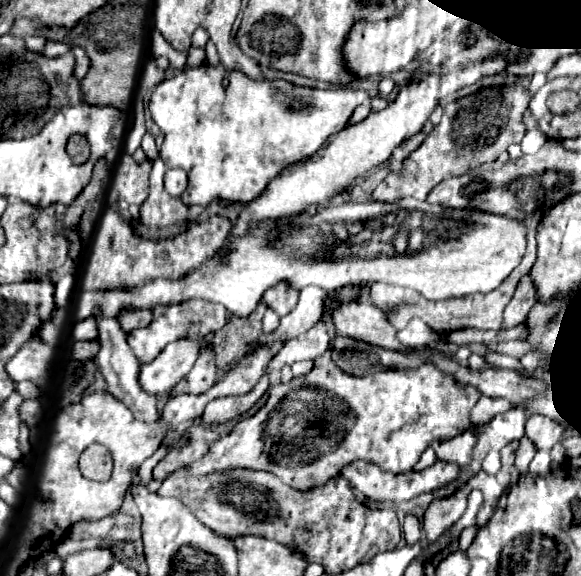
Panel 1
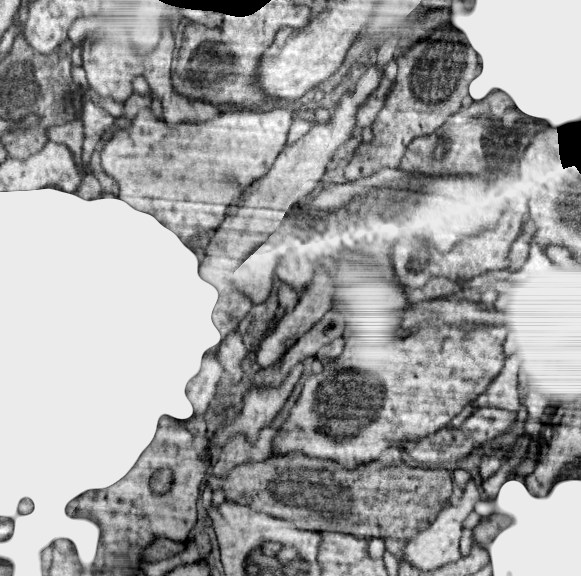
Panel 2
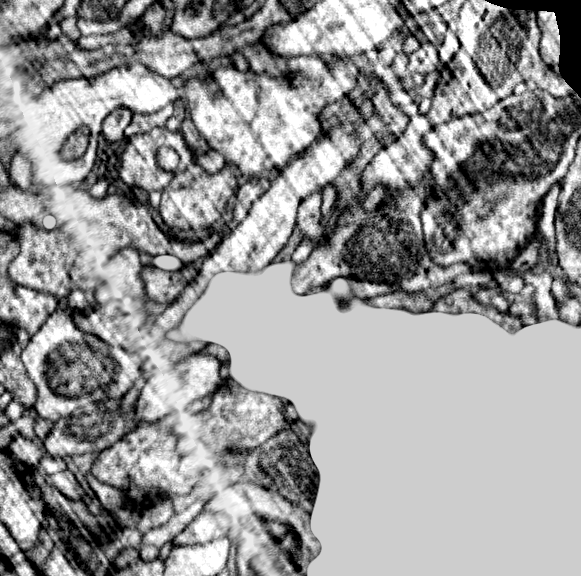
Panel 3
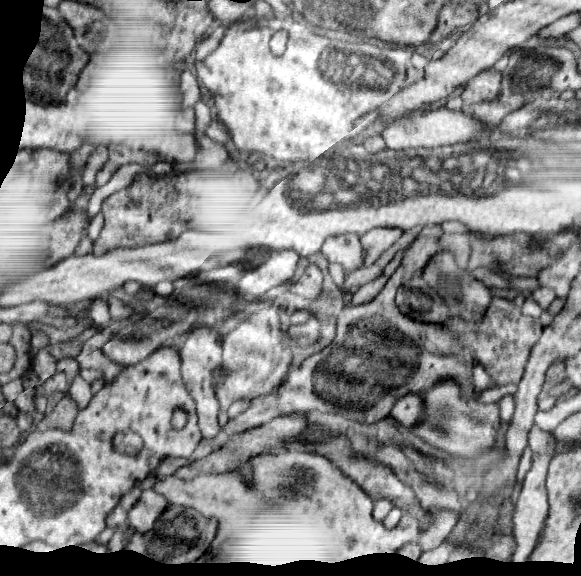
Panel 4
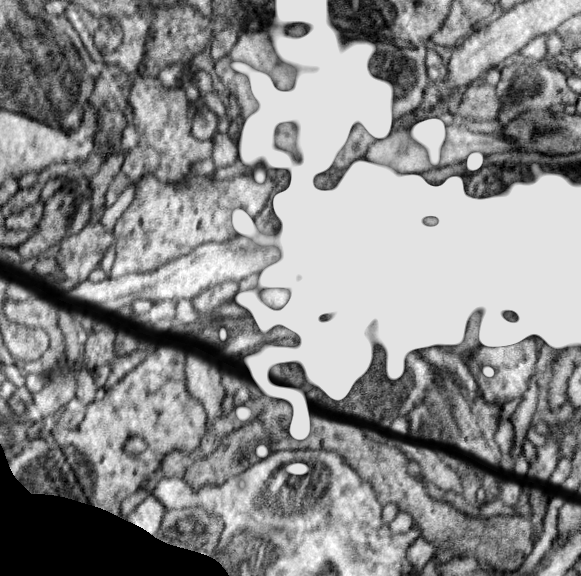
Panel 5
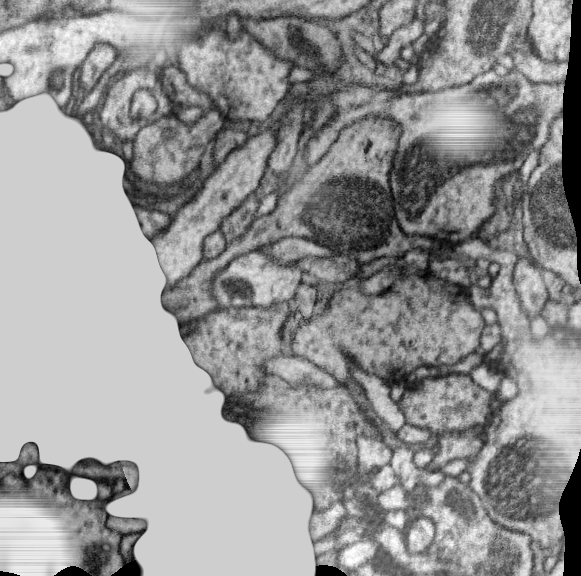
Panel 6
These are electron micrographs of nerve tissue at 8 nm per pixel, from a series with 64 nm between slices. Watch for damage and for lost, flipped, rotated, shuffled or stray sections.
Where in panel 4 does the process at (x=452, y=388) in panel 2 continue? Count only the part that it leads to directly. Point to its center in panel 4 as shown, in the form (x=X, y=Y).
(x=379, y=355)

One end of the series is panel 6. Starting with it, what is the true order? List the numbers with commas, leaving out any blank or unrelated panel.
6, 3, 2, 1, 4, 5

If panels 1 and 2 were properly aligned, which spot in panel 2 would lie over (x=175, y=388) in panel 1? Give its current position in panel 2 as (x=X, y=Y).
(x=213, y=394)

